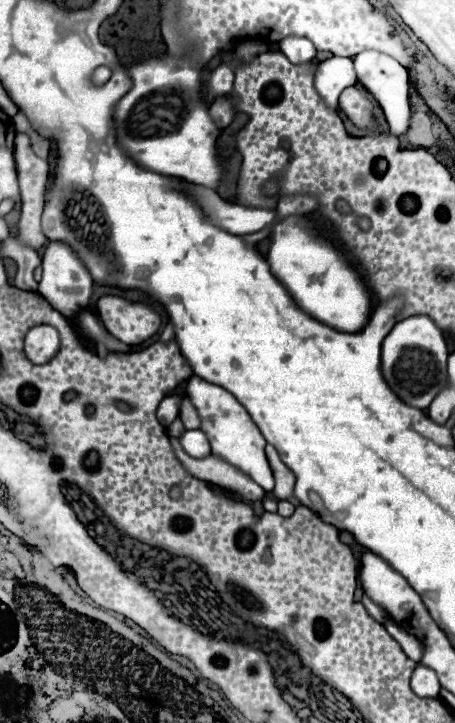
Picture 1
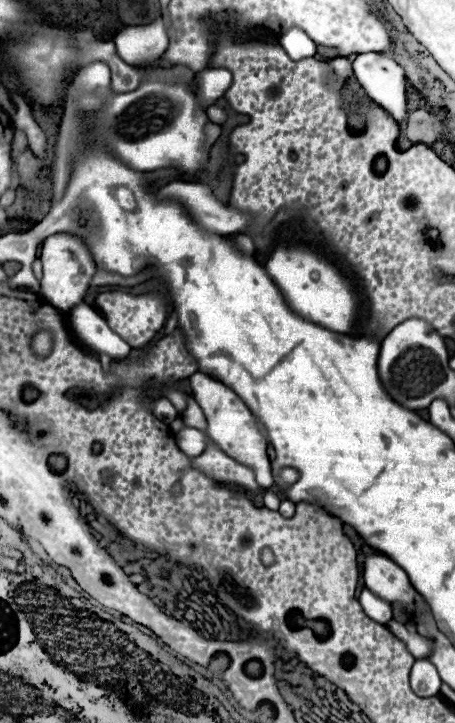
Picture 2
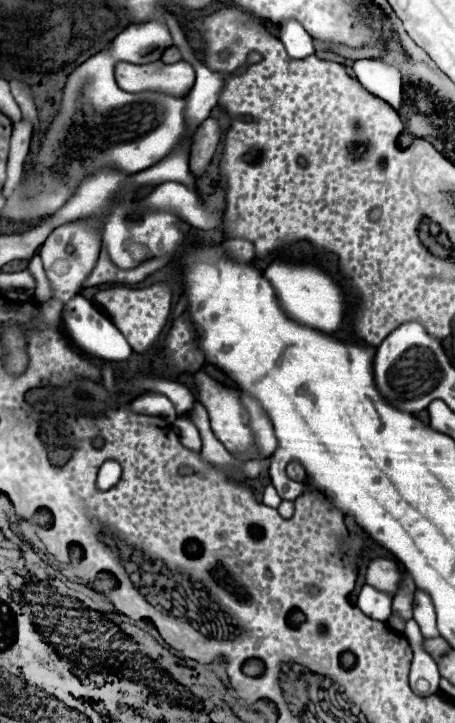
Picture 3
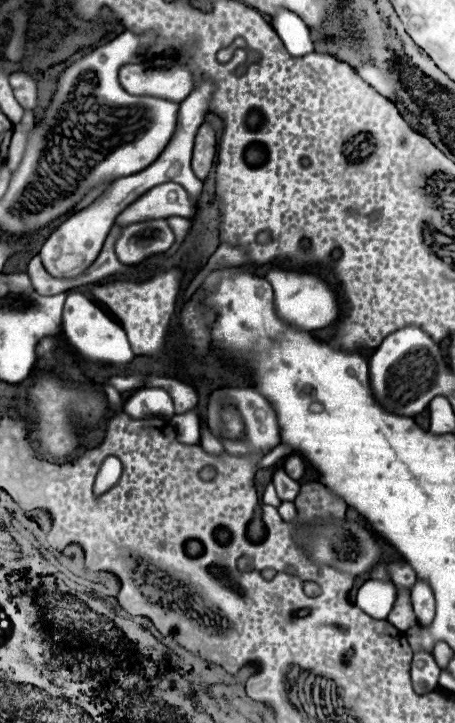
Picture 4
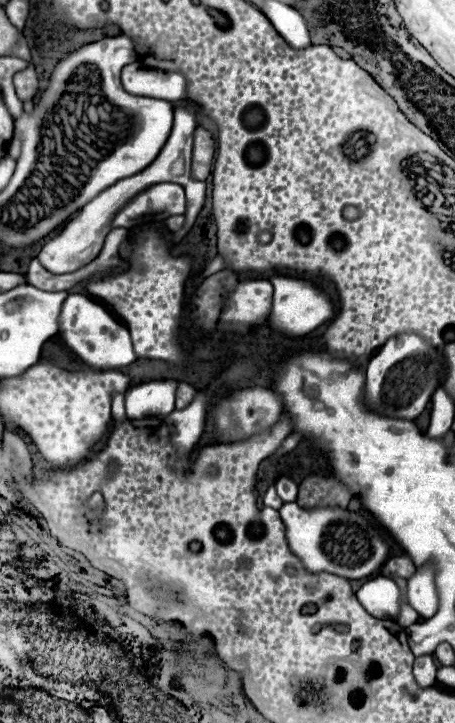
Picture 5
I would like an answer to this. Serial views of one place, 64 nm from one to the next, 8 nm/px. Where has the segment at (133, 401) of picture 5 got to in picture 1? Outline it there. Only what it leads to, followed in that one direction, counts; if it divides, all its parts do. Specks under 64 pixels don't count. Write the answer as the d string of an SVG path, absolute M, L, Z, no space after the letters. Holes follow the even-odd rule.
M174 392L174 394L166 396L162 400L162 404L158 406L158 420L164 426L170 426L178 418L178 406L180 406L182 398L184 398L184 392Z

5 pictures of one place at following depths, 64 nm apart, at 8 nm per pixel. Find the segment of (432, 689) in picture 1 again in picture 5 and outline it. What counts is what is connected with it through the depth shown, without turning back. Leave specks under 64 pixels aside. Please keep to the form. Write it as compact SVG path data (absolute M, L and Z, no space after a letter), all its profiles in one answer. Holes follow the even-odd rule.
M430 654L418 656L414 660L414 678L420 684L420 688L430 688L437 684L437 670L438 664L434 662L434 658Z

